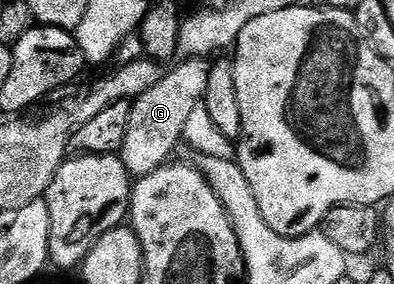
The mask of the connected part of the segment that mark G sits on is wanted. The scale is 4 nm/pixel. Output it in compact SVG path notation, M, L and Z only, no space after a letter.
M193 57L178 62L175 67L155 87L131 101L129 131L125 131L121 156L132 178L149 175L172 160L173 154L183 141L186 119L205 95L212 67L210 60Z

